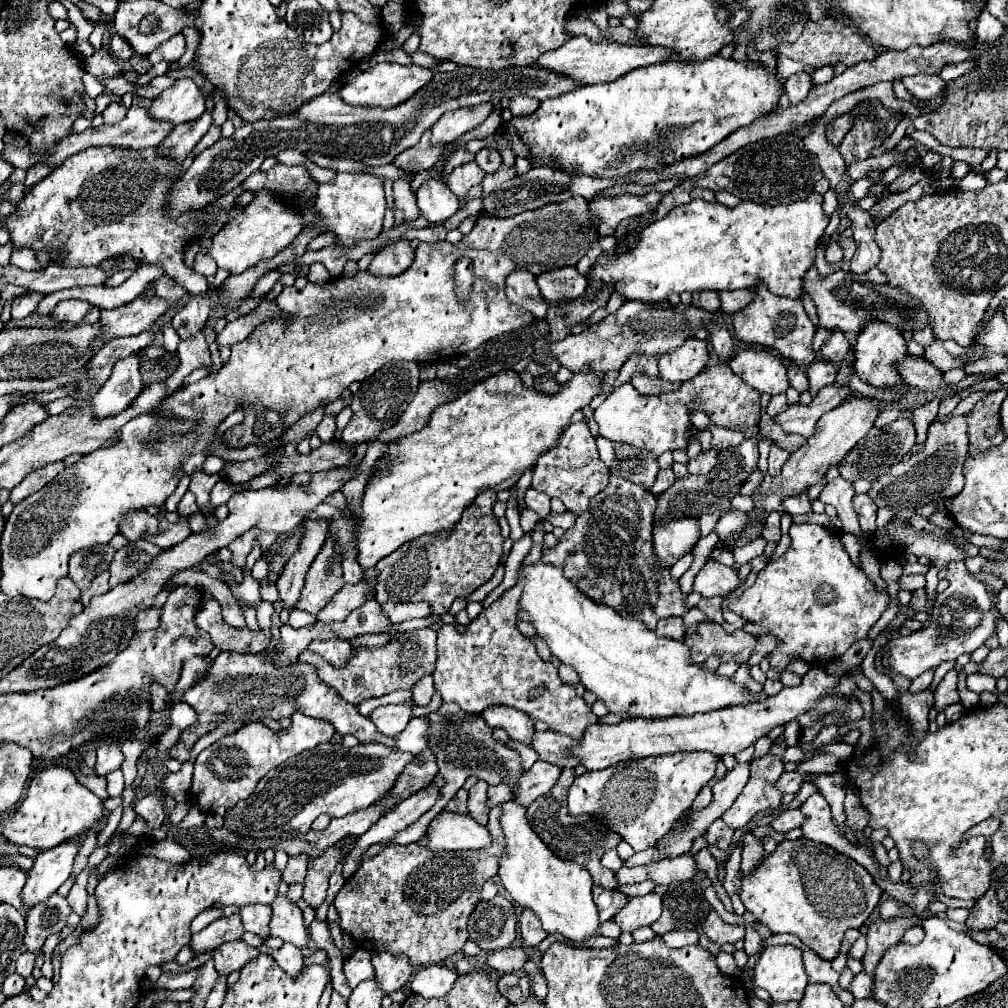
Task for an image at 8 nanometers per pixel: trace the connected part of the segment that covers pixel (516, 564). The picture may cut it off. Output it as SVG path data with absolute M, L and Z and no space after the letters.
M524 535L520 540L514 543L508 559L505 563L505 573L503 581L482 601L482 607L490 607L494 599L498 599L504 591L510 589L516 584L517 573L524 560L524 557L530 552L533 547L532 538L529 535Z

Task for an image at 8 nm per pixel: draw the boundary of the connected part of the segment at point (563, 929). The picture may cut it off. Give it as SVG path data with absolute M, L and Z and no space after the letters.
M514 801L502 805L500 825L506 837L506 857L500 861L500 881L510 893L510 897L520 905L532 909L540 921L542 929L552 935L562 935L584 947L592 937L600 935L598 907L592 901L592 877L574 861L562 861L542 843L542 839L530 829L526 821L526 809Z

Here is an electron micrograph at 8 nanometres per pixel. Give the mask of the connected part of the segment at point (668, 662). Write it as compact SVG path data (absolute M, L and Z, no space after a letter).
M538 561L536 565L520 569L518 575L526 577L520 609L530 615L536 633L546 639L550 651L562 663L578 671L580 683L604 701L614 715L664 719L768 699L762 691L750 691L732 677L708 671L704 663L692 663L690 649L682 641L658 639L644 623L624 619L610 607L594 603L562 575L560 567Z

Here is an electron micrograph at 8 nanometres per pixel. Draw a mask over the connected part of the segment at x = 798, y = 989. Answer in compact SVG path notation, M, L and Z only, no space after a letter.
M794 945L764 947L754 965L754 985L766 989L772 1001L800 1001L808 985L802 951Z

